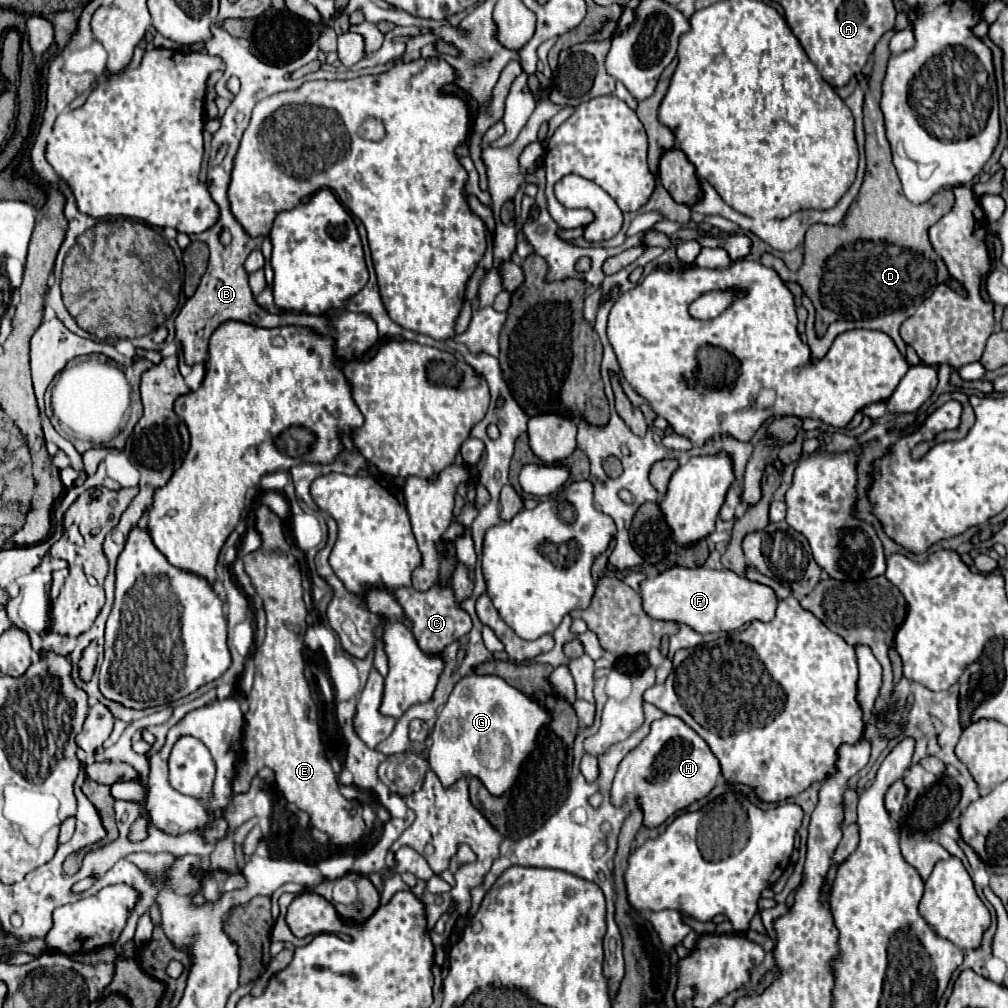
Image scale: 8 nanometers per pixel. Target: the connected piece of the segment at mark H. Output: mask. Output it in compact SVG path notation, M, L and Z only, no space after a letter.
M663 715L651 723L649 735L621 761L613 781L611 801L621 805L627 797L635 797L645 813L643 823L647 827L657 827L675 811L705 797L715 787L719 773L719 761L709 745L679 717Z

